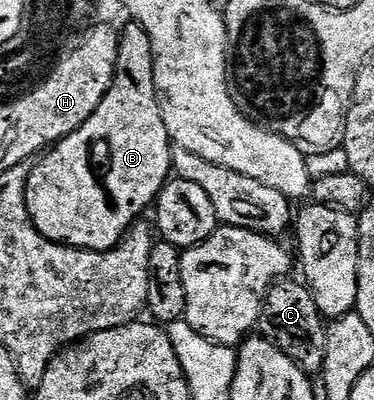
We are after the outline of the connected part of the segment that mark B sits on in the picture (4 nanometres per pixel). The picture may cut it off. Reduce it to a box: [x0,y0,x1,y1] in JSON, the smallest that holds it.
[26,24,172,251]

